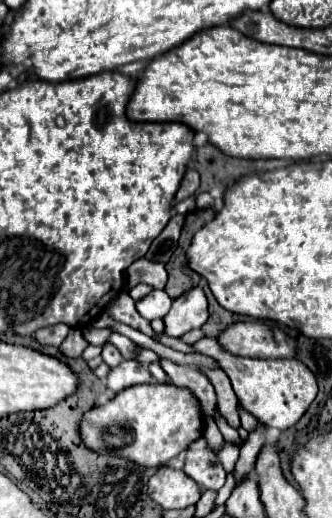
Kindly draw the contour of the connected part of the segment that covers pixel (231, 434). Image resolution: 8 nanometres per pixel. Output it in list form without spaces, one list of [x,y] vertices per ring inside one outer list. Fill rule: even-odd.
[[[215,408],[215,422],[217,422],[219,430],[221,430],[224,441],[239,441],[239,444],[243,444],[237,430],[235,430],[235,428],[231,428],[231,426],[227,424],[227,420],[225,420],[225,418],[223,418],[223,414],[219,412],[219,408]]]

